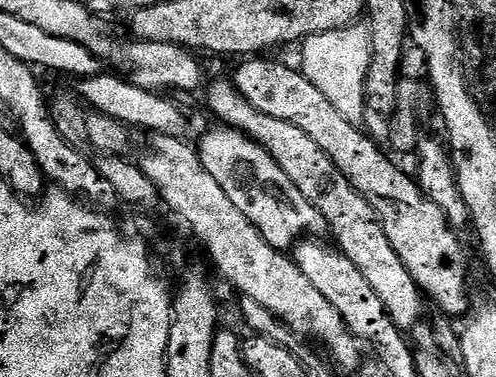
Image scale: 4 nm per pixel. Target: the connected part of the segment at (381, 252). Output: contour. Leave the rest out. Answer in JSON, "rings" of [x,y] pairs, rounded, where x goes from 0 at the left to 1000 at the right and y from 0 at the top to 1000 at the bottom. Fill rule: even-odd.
{"rings":[[[468,215],[425,218],[419,220],[421,292],[438,310],[435,321],[470,337],[484,355],[496,355],[508,377],[520,377],[550,416],[554,435],[579,456],[587,488],[595,488],[595,499],[603,499],[603,509],[611,509],[611,520],[619,520],[619,531],[643,552],[655,576],[661,618],[679,629],[677,660],[696,674],[700,690],[724,711],[724,721],[732,721],[740,753],[748,753],[764,796],[772,796],[792,857],[813,881],[825,881],[831,865],[845,862],[857,844],[857,772],[829,732],[829,721],[821,721],[821,700],[804,690],[804,668],[788,658],[788,637],[780,637],[780,615],[772,615],[772,594],[756,552],[748,552],[748,541],[724,520],[716,499],[708,499],[700,467],[675,446],[675,424],[667,424],[667,414],[659,414],[659,403],[651,403],[651,393],[643,393],[643,382],[635,382],[619,350],[595,340],[595,329],[579,318],[554,318],[522,297],[522,286],[502,273]]]}

